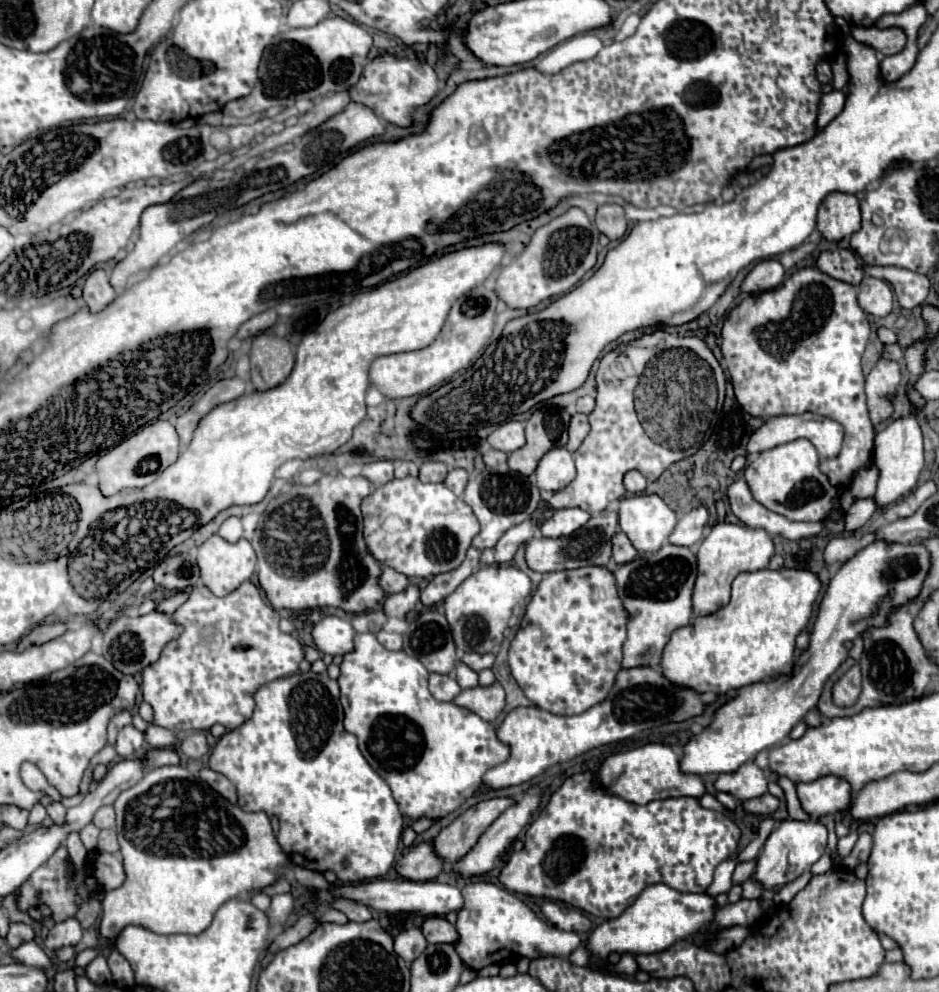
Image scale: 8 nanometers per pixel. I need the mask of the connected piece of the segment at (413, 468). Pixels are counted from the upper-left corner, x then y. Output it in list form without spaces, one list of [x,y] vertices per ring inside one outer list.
[[[396,460],[394,466],[396,466],[396,472],[394,472],[396,478],[404,478],[404,476],[418,476],[418,464],[414,464],[414,462]]]

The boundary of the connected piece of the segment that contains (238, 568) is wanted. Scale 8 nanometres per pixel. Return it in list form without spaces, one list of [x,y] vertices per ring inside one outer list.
[[[214,534],[200,546],[198,566],[202,582],[216,596],[226,596],[250,580],[256,568],[256,554],[248,540],[230,544]]]

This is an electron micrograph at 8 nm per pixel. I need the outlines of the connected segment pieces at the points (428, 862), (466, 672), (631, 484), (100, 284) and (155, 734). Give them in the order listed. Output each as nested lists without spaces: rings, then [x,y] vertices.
[[[426,842],[426,844],[418,844],[418,846],[412,846],[404,856],[402,860],[398,860],[394,864],[396,872],[406,878],[406,880],[414,880],[414,882],[428,882],[428,880],[434,880],[438,876],[438,872],[442,870],[442,860],[434,854],[432,850],[432,844]]]
[[[456,664],[456,680],[460,688],[476,688],[478,686],[478,674],[472,672],[464,664]]]
[[[632,470],[632,472],[628,472],[628,474],[624,476],[624,486],[626,486],[626,490],[632,492],[632,494],[642,494],[642,492],[646,490],[646,478],[644,478],[640,472]]]
[[[94,270],[88,274],[86,278],[86,284],[84,284],[84,294],[82,294],[86,306],[92,310],[92,312],[98,312],[102,308],[106,308],[114,298],[116,298],[116,292],[114,288],[110,286],[110,280],[108,280],[108,274],[104,270]]]
[[[148,726],[146,730],[146,740],[154,746],[154,748],[164,748],[164,746],[172,746],[176,742],[176,732],[160,728],[160,726]]]

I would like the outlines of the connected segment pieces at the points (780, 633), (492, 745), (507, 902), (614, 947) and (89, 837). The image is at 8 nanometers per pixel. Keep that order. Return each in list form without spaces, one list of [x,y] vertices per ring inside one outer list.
[[[756,570],[736,576],[732,598],[718,612],[696,616],[694,624],[678,628],[660,660],[662,674],[698,694],[728,694],[774,672],[790,672],[796,636],[806,628],[812,604],[820,592],[818,578],[808,570]]]
[[[356,634],[354,636],[354,650],[344,654],[344,660],[340,664],[340,676],[338,676],[338,686],[340,686],[340,702],[342,702],[342,708],[344,708],[344,728],[354,734],[358,738],[358,748],[362,752],[362,756],[366,758],[366,762],[378,772],[378,776],[382,776],[386,780],[386,784],[390,786],[392,790],[392,796],[400,808],[402,814],[406,814],[408,818],[416,820],[416,818],[422,818],[422,816],[428,816],[428,818],[442,818],[446,814],[450,814],[452,810],[456,810],[458,806],[462,806],[470,796],[474,796],[478,792],[478,788],[482,786],[482,776],[486,770],[502,764],[506,758],[508,758],[508,746],[502,744],[498,738],[496,738],[496,732],[494,732],[494,726],[492,722],[484,722],[482,718],[478,718],[476,714],[464,710],[464,708],[458,708],[454,702],[438,702],[430,696],[428,692],[428,670],[422,666],[420,660],[414,660],[412,656],[408,656],[406,652],[398,650],[398,652],[390,652],[386,650],[374,634]]]
[[[474,882],[462,888],[462,896],[464,906],[462,910],[458,910],[458,940],[454,942],[454,950],[458,952],[462,962],[472,970],[498,964],[508,956],[522,956],[530,960],[542,954],[566,958],[572,950],[576,950],[582,944],[576,932],[562,932],[560,928],[554,928],[550,922],[540,920],[530,906],[526,906],[520,898],[516,898],[516,894],[502,886]]]
[[[654,884],[646,888],[638,900],[622,916],[606,920],[596,926],[586,938],[586,948],[596,958],[606,958],[612,952],[618,954],[650,954],[662,952],[676,940],[692,938],[698,930],[706,928],[714,916],[714,898],[708,894],[684,894],[668,888],[666,884]]]
[[[88,824],[86,828],[82,828],[82,830],[80,830],[80,838],[82,838],[82,842],[84,842],[86,850],[92,850],[92,848],[96,848],[98,834],[100,834],[100,830],[98,830],[94,824]]]

